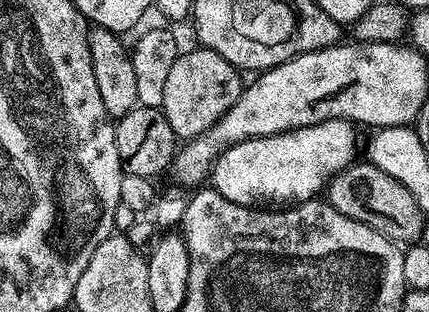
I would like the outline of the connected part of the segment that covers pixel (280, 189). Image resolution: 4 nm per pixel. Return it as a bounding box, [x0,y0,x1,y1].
[209,119,356,207]

